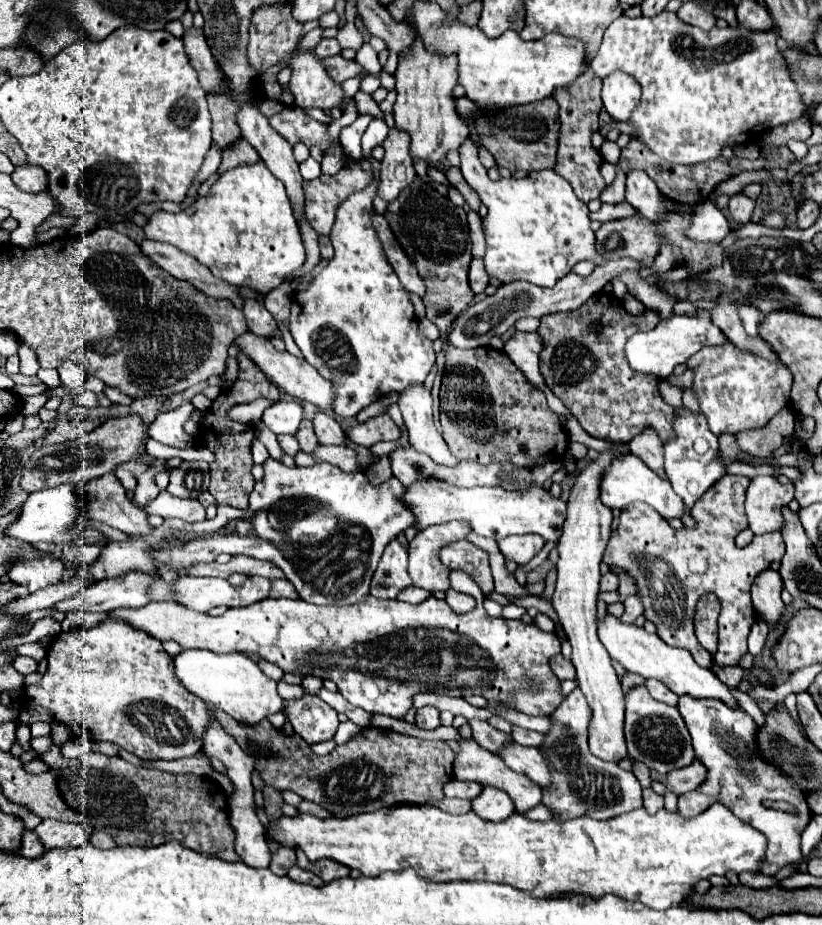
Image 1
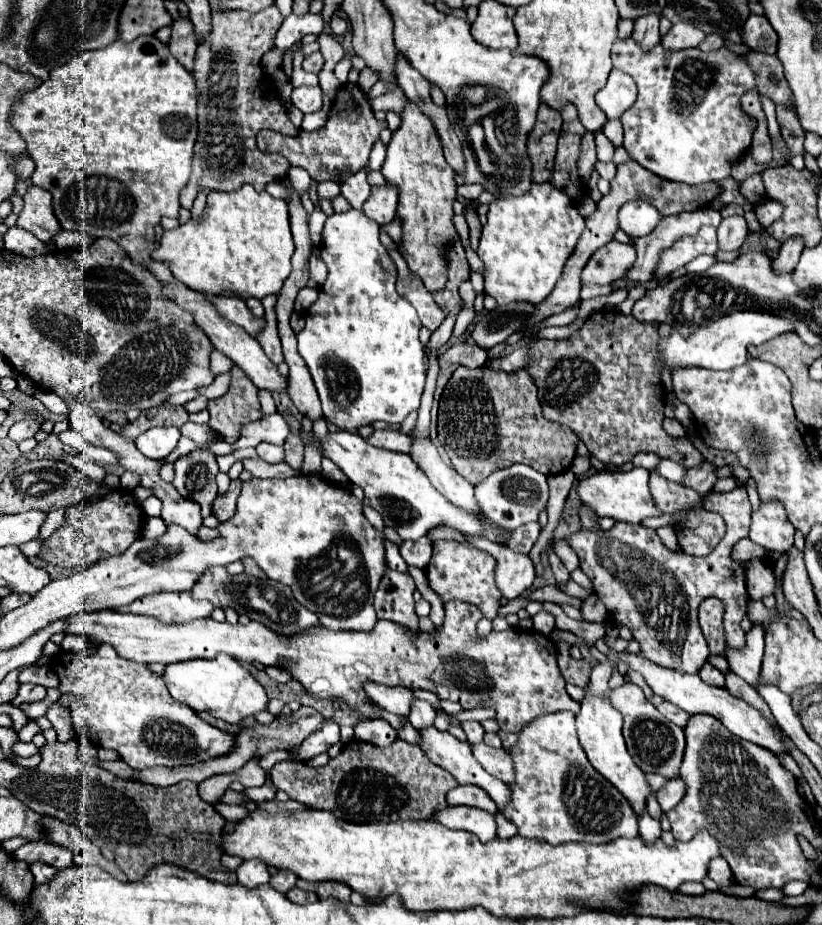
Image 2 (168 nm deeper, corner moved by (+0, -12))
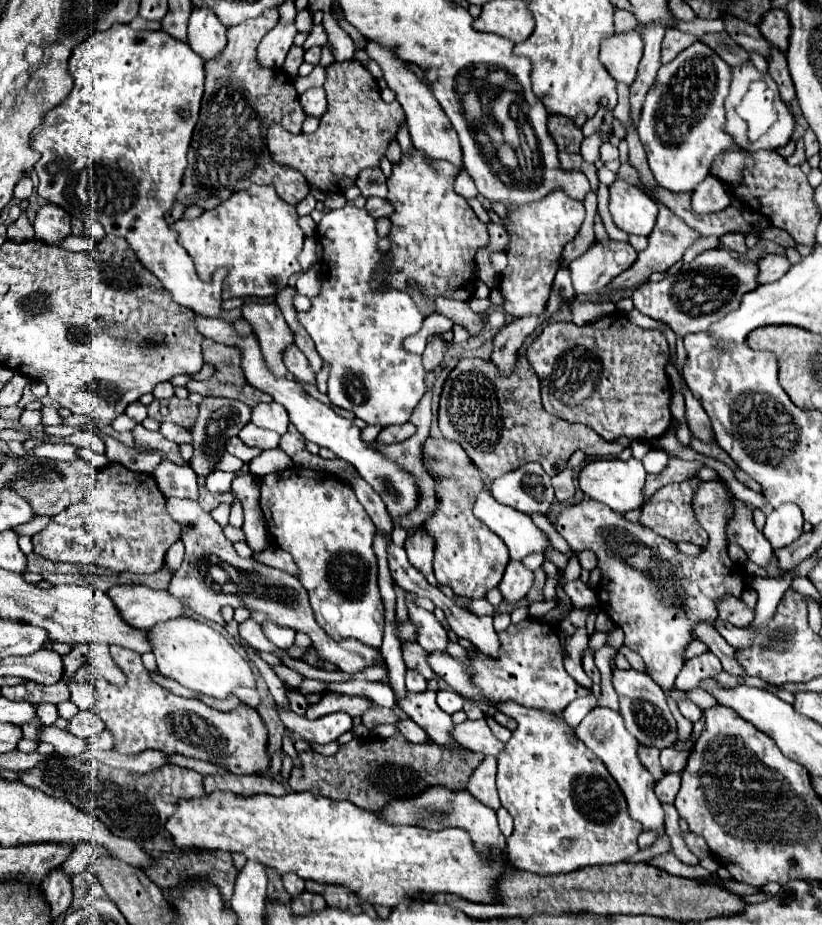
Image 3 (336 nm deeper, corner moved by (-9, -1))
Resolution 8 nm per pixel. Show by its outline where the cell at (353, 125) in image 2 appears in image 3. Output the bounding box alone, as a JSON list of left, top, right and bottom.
[268,59,404,195]

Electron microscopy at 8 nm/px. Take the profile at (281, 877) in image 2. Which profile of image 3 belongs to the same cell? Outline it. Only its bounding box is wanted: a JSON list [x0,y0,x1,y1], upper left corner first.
[282,873,304,897]

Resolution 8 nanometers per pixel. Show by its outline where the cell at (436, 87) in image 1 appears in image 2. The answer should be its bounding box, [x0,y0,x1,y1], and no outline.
[381,102,457,290]

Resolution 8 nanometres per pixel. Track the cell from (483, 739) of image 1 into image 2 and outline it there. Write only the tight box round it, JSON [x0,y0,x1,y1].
[461,722,485,744]

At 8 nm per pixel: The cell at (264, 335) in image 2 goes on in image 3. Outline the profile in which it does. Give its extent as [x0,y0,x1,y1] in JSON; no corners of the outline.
[284,345,316,385]

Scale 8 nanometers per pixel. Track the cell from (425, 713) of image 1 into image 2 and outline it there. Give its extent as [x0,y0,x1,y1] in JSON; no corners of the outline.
[409,700,435,730]

